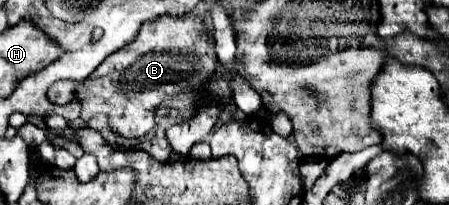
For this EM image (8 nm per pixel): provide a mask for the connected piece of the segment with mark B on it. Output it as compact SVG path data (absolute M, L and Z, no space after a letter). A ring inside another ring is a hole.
M161 16L141 24L139 34L131 44L115 52L119 64L115 72L103 72L99 66L85 82L55 82L47 96L53 104L69 104L77 100L81 104L81 118L91 120L95 114L105 114L109 130L125 140L137 140L145 136L155 124L155 108L167 98L179 94L179 90L197 90L207 76L213 74L217 56L213 46L213 34L201 18L175 20Z

